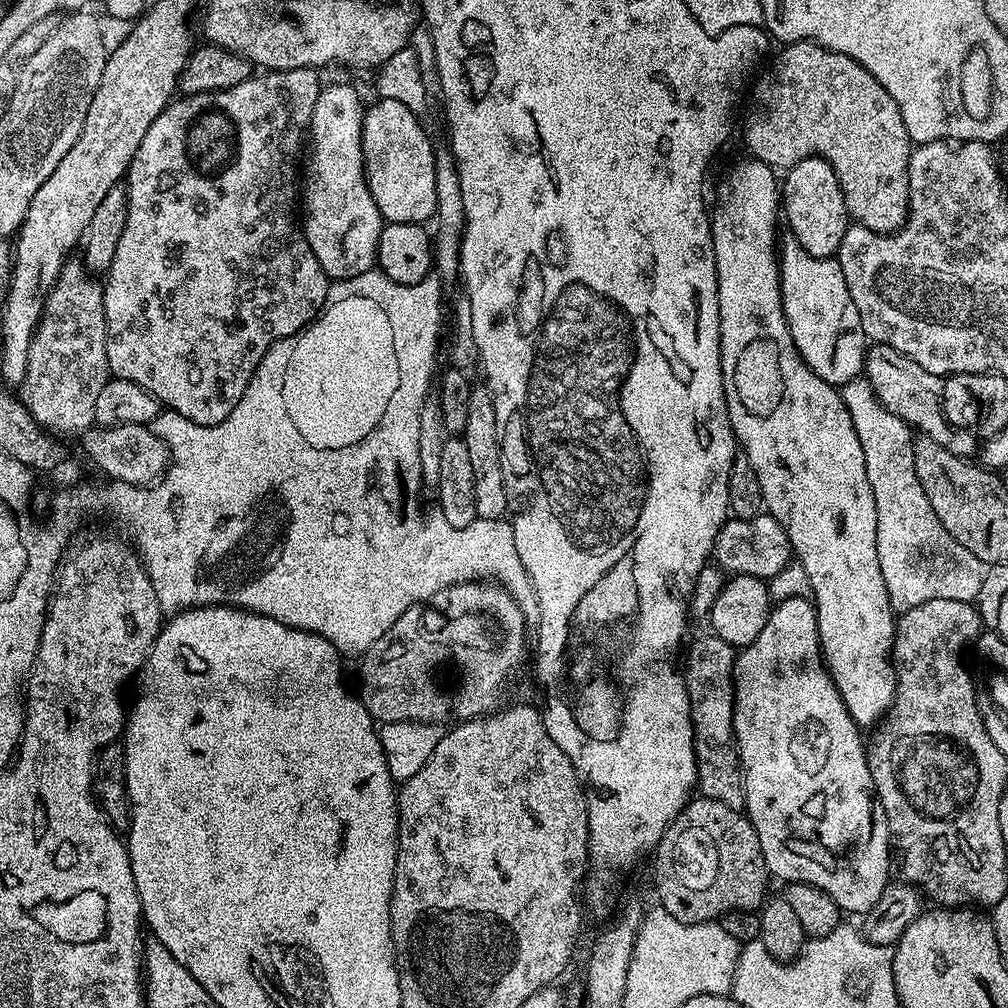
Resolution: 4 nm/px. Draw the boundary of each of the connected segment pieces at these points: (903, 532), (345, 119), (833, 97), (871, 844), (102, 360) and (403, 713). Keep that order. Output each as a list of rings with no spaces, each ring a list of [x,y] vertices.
[[[867,379],[846,382],[839,389],[839,394],[850,414],[850,422],[854,422],[854,430],[858,432],[858,442],[862,444],[866,460],[866,478],[870,478],[870,490],[874,490],[874,506],[878,510],[878,562],[882,566],[882,578],[886,582],[893,613],[922,606],[922,602],[930,602],[934,598],[973,603],[984,580],[985,565],[962,547],[955,549],[956,568],[950,569],[948,576],[944,576],[939,562],[935,560],[935,556],[950,548],[950,541],[914,470],[913,429],[876,401]]]
[[[332,84],[321,87],[320,97],[314,106],[314,114],[312,115],[312,123],[310,125],[310,144],[312,140],[312,153],[308,156],[308,169],[302,172],[302,227],[304,237],[308,240],[310,250],[314,250],[314,258],[318,258],[318,262],[322,266],[322,270],[328,275],[329,281],[349,280],[350,278],[358,278],[358,274],[366,274],[373,271],[376,264],[376,251],[378,250],[378,238],[380,232],[385,226],[385,219],[380,215],[378,206],[374,202],[374,198],[368,189],[368,180],[364,176],[364,151],[362,150],[362,126],[364,125],[364,114],[366,111],[365,101],[360,101],[360,96],[348,84]]]
[[[798,40],[794,44],[784,44],[781,49],[776,57],[774,57],[775,55],[771,57],[772,65],[761,74],[760,81],[753,88],[751,85],[750,88],[752,101],[748,104],[748,117],[744,120],[744,140],[748,143],[749,150],[752,151],[749,153],[774,170],[793,168],[795,164],[811,156],[822,158],[834,170],[834,174],[838,178],[838,186],[842,190],[844,205],[849,217],[855,223],[860,224],[866,230],[875,232],[897,232],[899,228],[904,227],[908,217],[908,167],[914,147],[910,134],[906,130],[906,122],[902,122],[898,102],[894,102],[894,98],[890,98],[890,94],[886,94],[886,90],[880,85],[878,78],[874,78],[874,74],[870,74],[870,70],[866,70],[861,64],[854,62],[854,58],[850,58],[846,54],[838,54],[811,40]]]
[[[790,598],[781,600],[768,613],[766,626],[762,626],[758,638],[750,642],[745,648],[739,649],[734,665],[734,679],[736,681],[736,701],[734,702],[734,730],[736,731],[736,750],[740,754],[740,766],[744,777],[744,812],[748,821],[754,826],[758,834],[758,842],[762,846],[764,864],[769,873],[783,882],[793,884],[809,884],[834,898],[841,913],[869,912],[882,898],[884,889],[890,883],[890,845],[888,843],[888,819],[878,814],[878,801],[872,787],[872,775],[866,755],[866,740],[861,729],[857,728],[854,718],[846,710],[838,690],[834,686],[828,667],[824,665],[824,658],[820,654],[820,635],[816,621],[816,606],[811,599]]]
[[[72,258],[44,300],[40,321],[30,342],[22,401],[40,428],[57,437],[79,437],[93,427],[94,406],[109,379],[104,285],[79,259]]]
[[[480,582],[477,583],[475,586],[476,588],[476,605],[468,604],[464,608],[464,612],[460,612],[457,616],[447,616],[444,612],[439,612],[436,608],[428,608],[432,606],[425,606],[424,604],[415,604],[414,607],[408,608],[402,614],[402,618],[398,618],[398,622],[394,622],[394,626],[390,626],[390,630],[386,630],[386,634],[382,634],[382,638],[378,638],[378,642],[374,642],[374,646],[370,646],[367,648],[366,651],[362,653],[359,657],[360,660],[360,689],[358,689],[358,695],[360,700],[364,704],[364,708],[369,712],[372,716],[373,721],[379,722],[380,724],[402,724],[405,722],[411,722],[413,724],[435,724],[437,726],[444,726],[447,725],[449,722],[463,722],[465,720],[479,720],[482,716],[490,716],[493,712],[497,711],[505,703],[504,700],[504,691],[508,688],[508,683],[512,680],[512,675],[515,674],[516,671],[519,670],[520,667],[524,664],[524,655],[529,655],[530,652],[530,628],[528,632],[528,628],[524,623],[526,623],[526,617],[524,612],[520,607],[516,605],[514,602],[512,595],[506,591],[503,587],[499,586],[497,583],[494,582]]]

